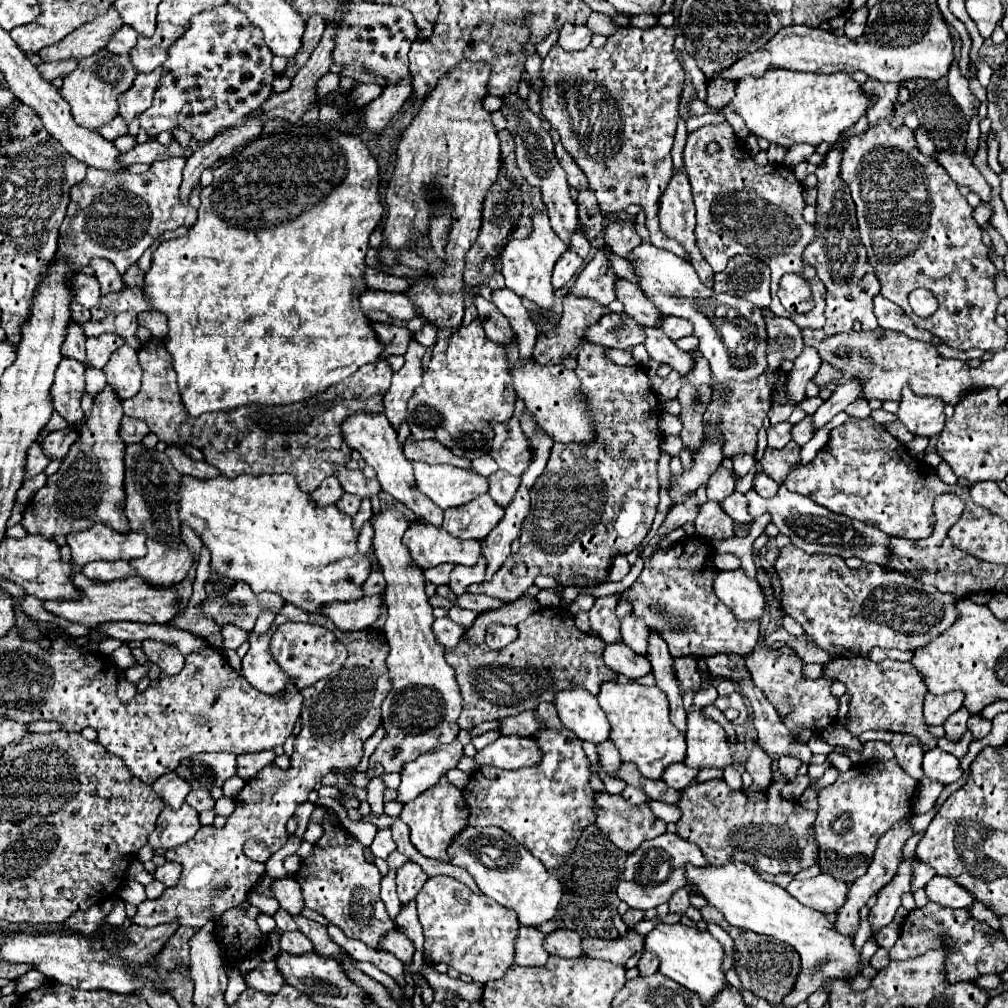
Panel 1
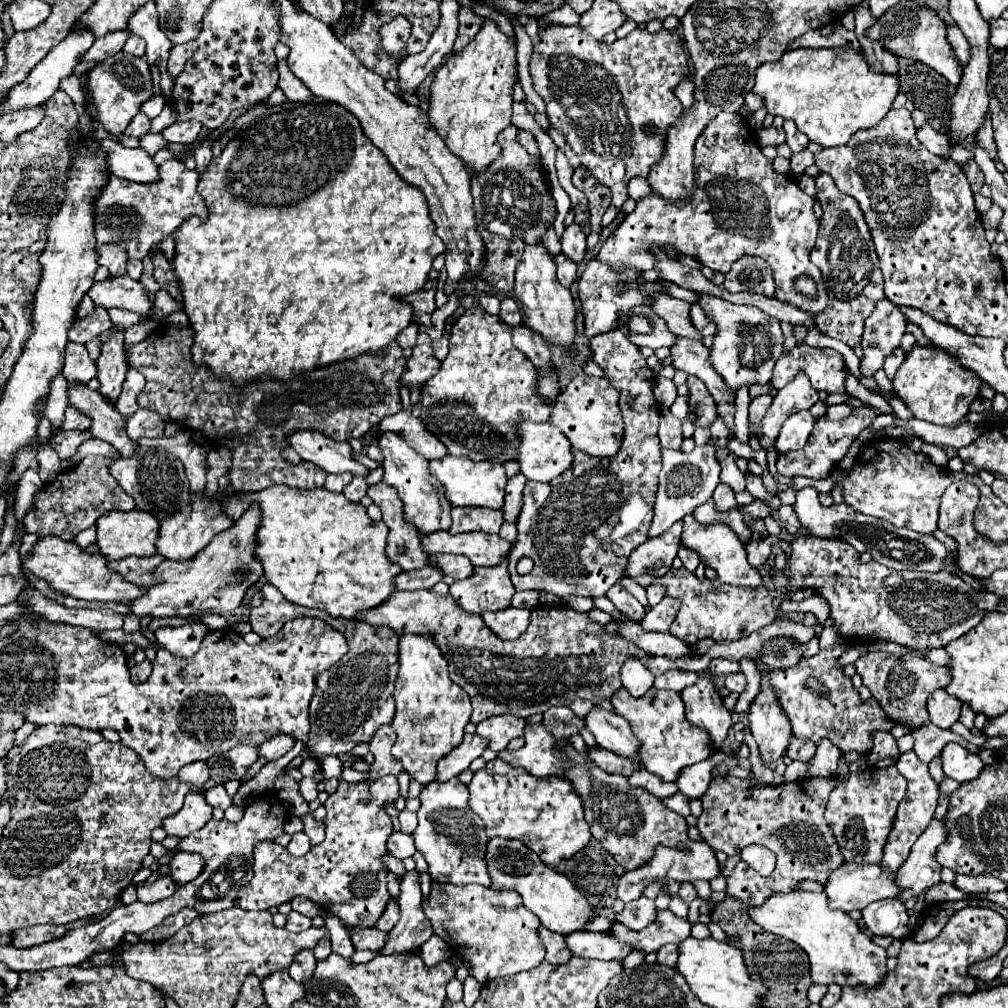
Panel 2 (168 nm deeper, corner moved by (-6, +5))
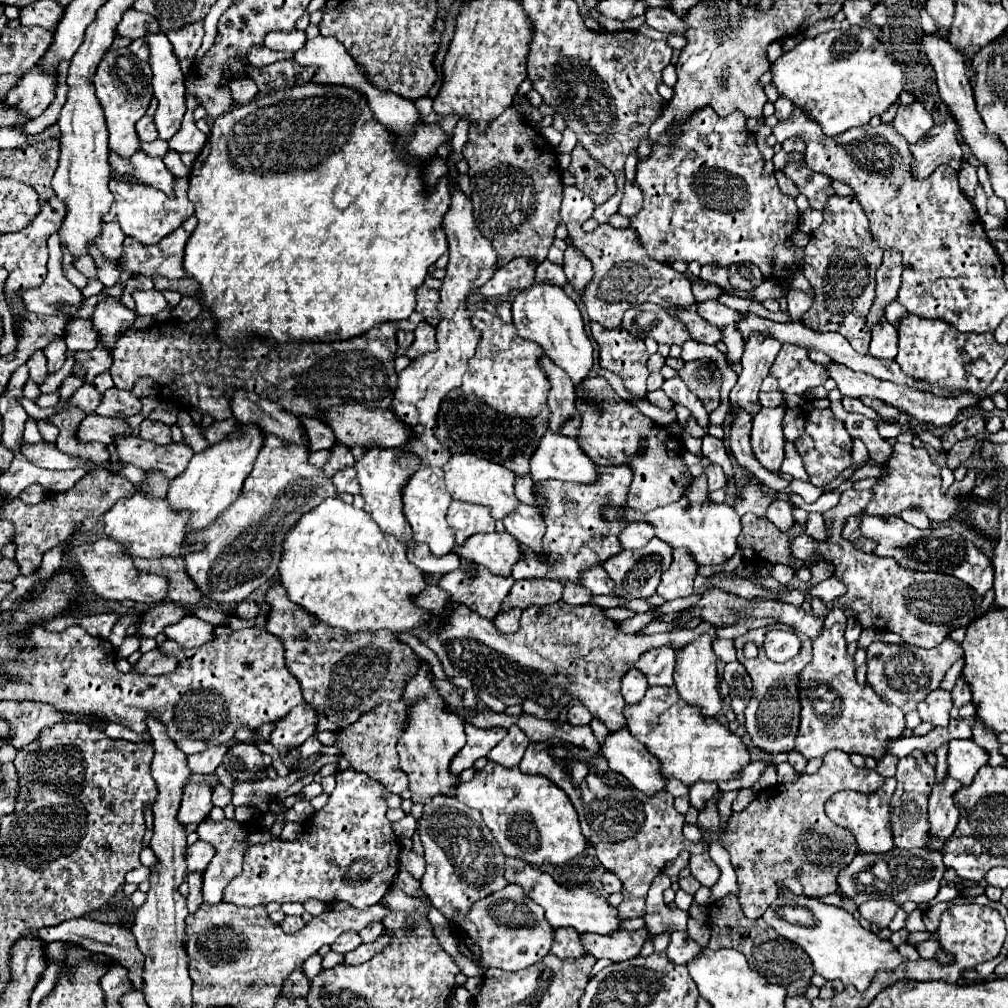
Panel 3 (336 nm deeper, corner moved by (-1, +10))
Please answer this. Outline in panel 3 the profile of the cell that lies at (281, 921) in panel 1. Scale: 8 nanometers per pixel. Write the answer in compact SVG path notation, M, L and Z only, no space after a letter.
M285 916L285 920L281 922L281 928L285 930L285 932L297 932L297 930L301 930L305 926L305 922L301 920L301 916Z

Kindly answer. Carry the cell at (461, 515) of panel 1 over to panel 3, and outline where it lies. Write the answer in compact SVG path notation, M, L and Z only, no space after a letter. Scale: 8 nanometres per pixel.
M453 500L447 512L449 528L455 532L455 542L463 544L469 536L477 532L495 532L495 518L489 508L479 504L465 504Z

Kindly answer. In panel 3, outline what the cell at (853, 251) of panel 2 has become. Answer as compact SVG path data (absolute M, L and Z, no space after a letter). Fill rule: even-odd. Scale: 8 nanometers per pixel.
M829 196L823 216L823 224L811 234L811 242L805 246L803 274L815 288L815 300L803 316L803 324L819 332L839 332L857 352L867 354L871 334L865 332L865 314L875 298L875 272L883 252L871 238L867 216L853 196ZM849 248L857 252L857 258L843 256Z

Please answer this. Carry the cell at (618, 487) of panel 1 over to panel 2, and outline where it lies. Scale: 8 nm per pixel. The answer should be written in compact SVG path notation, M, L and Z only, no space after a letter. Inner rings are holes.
M614 329L614 331L608 331L608 333L602 333L602 335L596 335L590 339L590 347L592 347L592 353L594 353L594 363L598 363L602 367L602 371L606 373L606 377L610 379L610 383L620 391L620 411L622 411L622 417L624 417L624 445L620 447L618 455L616 457L610 457L610 465L600 465L596 461L600 459L594 459L590 455L584 455L582 451L576 451L574 449L574 455L578 455L578 463L574 463L574 467L570 471L566 471L566 475L560 475L558 479L550 481L550 483L526 483L524 487L524 507L522 507L522 513L518 517L518 539L510 551L510 557L508 557L508 569L510 569L510 577L512 577L512 583L516 587L516 591L528 591L528 589L544 589L548 593L554 593L558 597L566 597L566 595L580 595L580 597L602 597L606 595L606 591L622 579L622 567L626 567L626 559L630 557L630 553L646 541L646 531L650 529L650 523L652 523L652 513L654 513L654 489L656 489L656 483L658 483L658 471L660 471L660 443L658 443L658 421L660 421L660 409L658 409L658 403L656 403L656 397L652 393L652 387L654 387L654 373L652 369L648 367L646 363L646 357L640 353L640 349L630 343L626 339L626 335L620 331L620 329ZM522 557L530 557L534 561L534 567L528 575L520 577L516 575L516 563L522 559Z

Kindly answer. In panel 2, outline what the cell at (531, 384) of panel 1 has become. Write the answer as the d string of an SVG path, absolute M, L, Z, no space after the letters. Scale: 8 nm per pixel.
M576 375L554 403L554 425L570 439L572 447L592 457L614 457L622 445L624 421L618 407L618 391L606 377Z

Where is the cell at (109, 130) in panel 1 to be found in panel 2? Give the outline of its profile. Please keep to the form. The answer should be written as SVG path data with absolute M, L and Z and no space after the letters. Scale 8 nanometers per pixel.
M138 113L132 119L130 127L126 127L126 135L130 135L130 137L142 137L142 135L148 133L148 129L150 129L150 119L144 113Z

